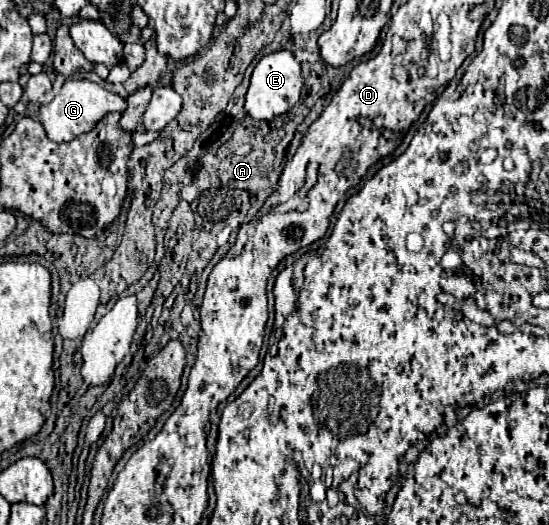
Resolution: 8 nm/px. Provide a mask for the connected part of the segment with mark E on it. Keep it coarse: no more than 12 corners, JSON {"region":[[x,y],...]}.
{"region":[[290,51],[264,55],[244,109],[274,121],[298,103],[304,79]]}

